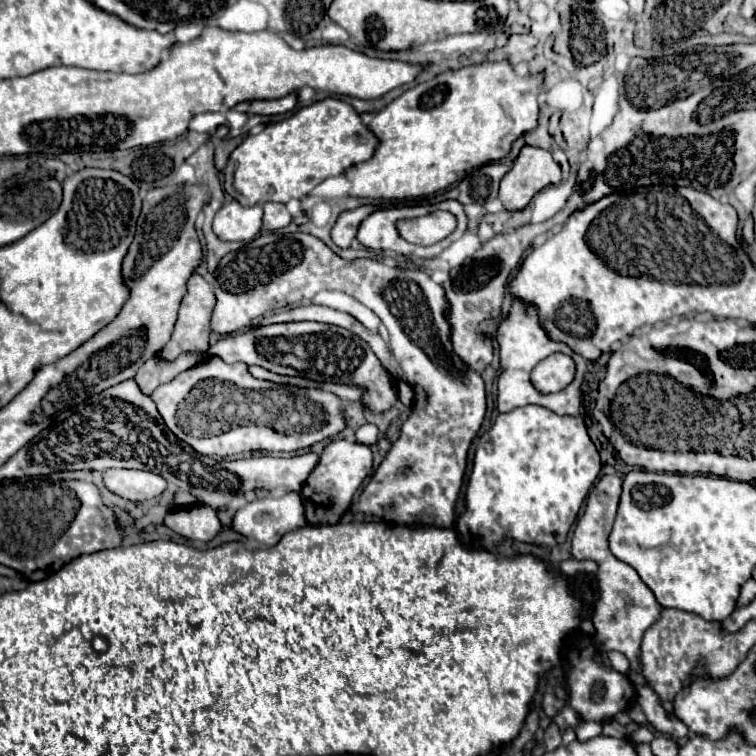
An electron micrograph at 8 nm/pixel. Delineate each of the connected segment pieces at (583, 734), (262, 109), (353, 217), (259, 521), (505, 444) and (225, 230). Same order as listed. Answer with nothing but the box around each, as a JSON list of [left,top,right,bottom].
[[575,721,601,741],[247,93,297,115],[331,205,375,249],[231,493,305,547],[457,405,601,551],[213,201,263,243]]

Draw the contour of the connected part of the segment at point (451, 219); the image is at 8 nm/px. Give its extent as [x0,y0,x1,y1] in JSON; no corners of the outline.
[399,211,455,245]

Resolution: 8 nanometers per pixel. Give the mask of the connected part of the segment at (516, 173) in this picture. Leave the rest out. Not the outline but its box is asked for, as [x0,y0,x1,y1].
[499,145,561,211]

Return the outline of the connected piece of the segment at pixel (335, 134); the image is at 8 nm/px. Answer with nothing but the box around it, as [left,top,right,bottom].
[229,97,377,205]

